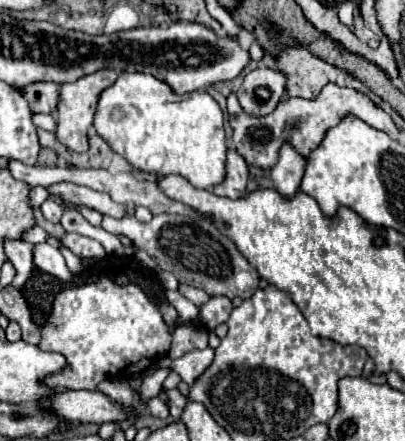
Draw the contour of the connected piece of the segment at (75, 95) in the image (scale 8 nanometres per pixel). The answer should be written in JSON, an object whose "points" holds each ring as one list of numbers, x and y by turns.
{"points":[[100,68,94,74,82,76,76,82,66,82,60,86,60,100,58,100,58,110,56,110,56,118,58,118,58,128,56,128,56,136,58,140,68,146,74,152,84,152,88,150,88,126,92,124,94,118,94,110,96,110,96,102,98,102,98,94,110,86,114,82,118,74,112,68]]}

